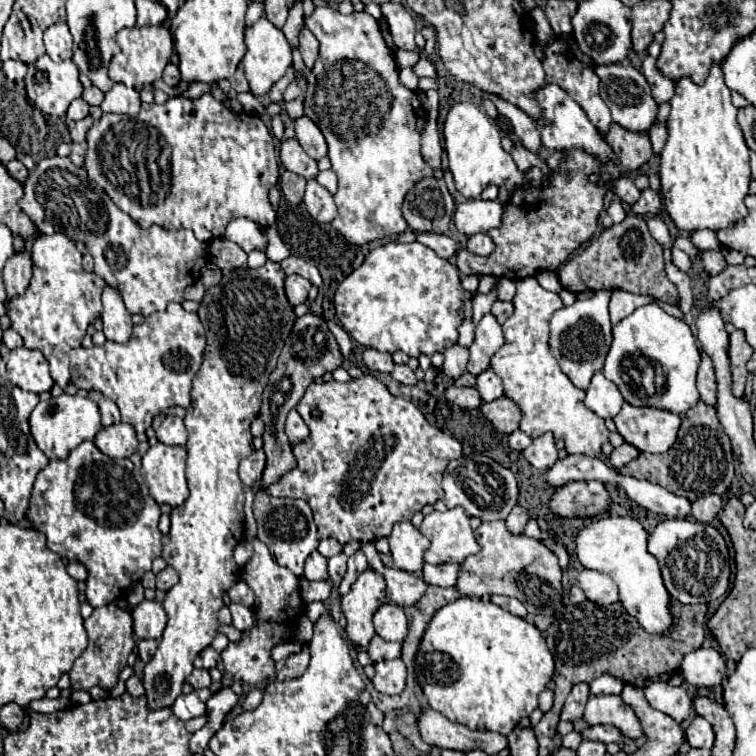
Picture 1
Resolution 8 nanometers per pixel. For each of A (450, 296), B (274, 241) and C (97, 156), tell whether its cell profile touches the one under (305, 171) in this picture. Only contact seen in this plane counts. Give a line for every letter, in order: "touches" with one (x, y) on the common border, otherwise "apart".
A: apart
B: apart
C: touches (278, 161)

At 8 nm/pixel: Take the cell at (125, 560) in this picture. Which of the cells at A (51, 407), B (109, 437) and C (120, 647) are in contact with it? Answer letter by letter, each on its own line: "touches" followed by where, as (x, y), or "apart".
A: touches (71, 450)
B: touches (107, 454)
C: touches (104, 605)

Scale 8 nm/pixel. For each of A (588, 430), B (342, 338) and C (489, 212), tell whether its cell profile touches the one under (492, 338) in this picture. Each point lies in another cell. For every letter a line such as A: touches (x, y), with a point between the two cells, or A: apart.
A: touches (500, 347)
B: apart
C: apart

